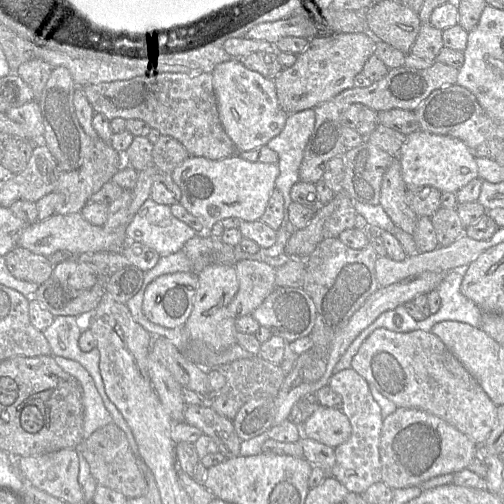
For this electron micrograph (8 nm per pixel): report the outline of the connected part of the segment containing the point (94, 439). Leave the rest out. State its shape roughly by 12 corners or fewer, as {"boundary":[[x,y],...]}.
{"boundary":[[111,422],[79,447],[97,485],[127,498],[146,480]]}

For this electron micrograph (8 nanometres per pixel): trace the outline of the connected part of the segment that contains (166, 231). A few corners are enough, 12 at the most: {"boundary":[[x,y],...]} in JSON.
{"boundary":[[151,198],[126,227],[127,241],[161,257],[196,234]]}

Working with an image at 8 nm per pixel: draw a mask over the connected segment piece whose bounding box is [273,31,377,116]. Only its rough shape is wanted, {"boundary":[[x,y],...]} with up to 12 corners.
{"boundary":[[367,31],[314,36],[273,80],[288,115],[354,87]]}

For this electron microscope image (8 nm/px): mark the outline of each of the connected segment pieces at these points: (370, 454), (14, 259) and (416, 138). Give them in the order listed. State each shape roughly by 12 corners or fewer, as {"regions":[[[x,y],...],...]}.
{"regions":[[[353,368],[328,386],[352,426],[330,475],[361,495],[381,481],[384,420]],[[17,245],[4,258],[19,280],[40,285],[53,274],[48,257]],[[421,129],[399,152],[408,191],[478,177],[462,141]]]}

